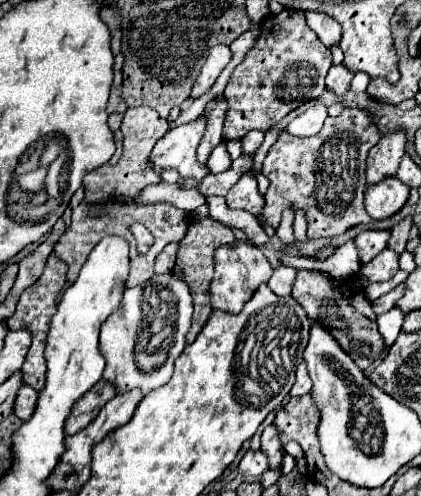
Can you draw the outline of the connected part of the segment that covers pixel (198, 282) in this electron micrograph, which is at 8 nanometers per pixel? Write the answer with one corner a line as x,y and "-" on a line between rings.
202,218
190,224
186,236
180,240
180,248
178,248
178,256
176,256
176,264
174,270
180,274
180,278
190,286
192,298
194,298
194,316
192,316
192,328
186,334
186,342
194,342
194,338
198,336
198,332
202,330
202,326
206,324
210,312
212,312
212,304
210,304
210,294
208,294
208,286
210,286
210,278
214,274
214,262
212,262
212,254
218,246
222,246
224,242
234,242
234,234
226,224
220,224
218,220
212,218

